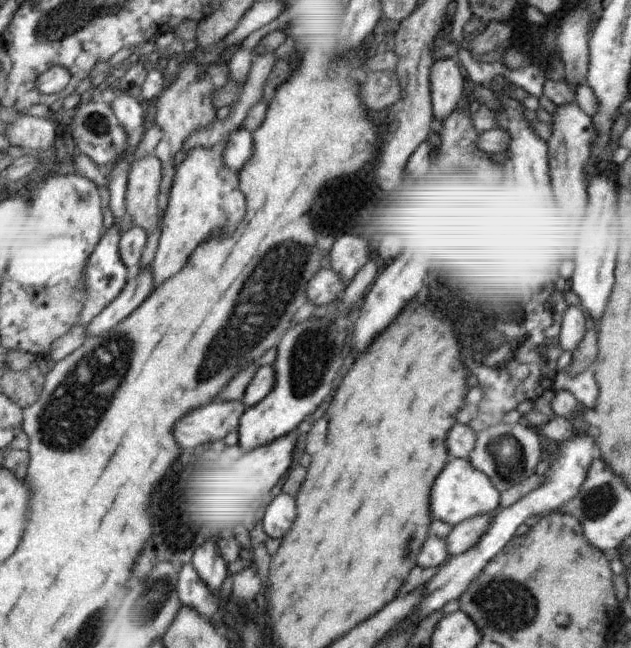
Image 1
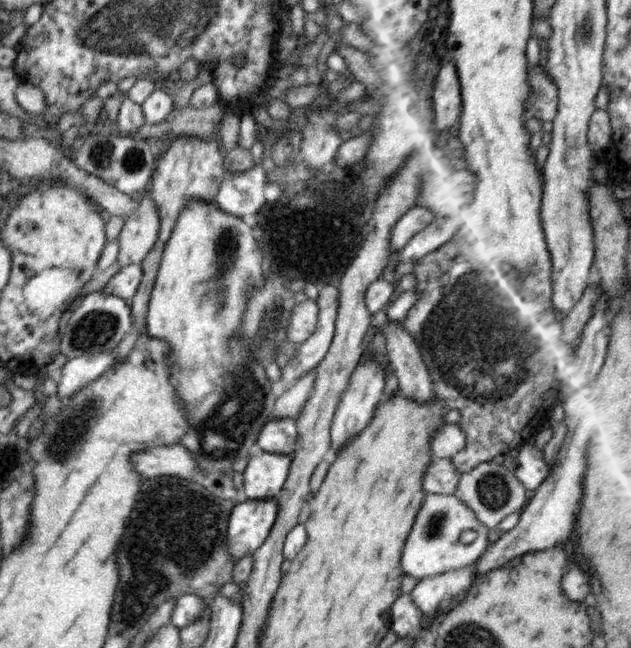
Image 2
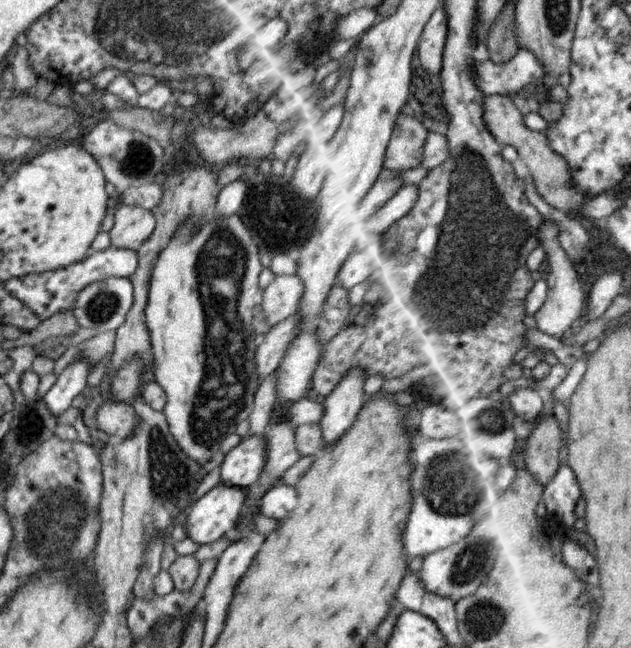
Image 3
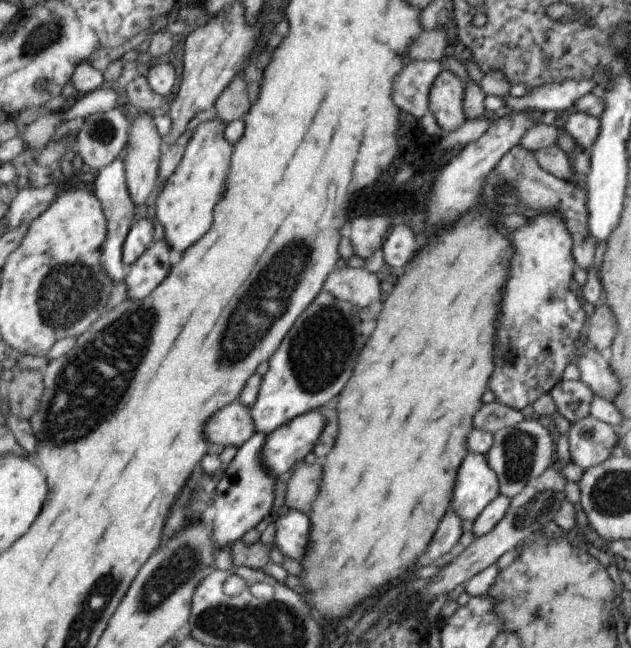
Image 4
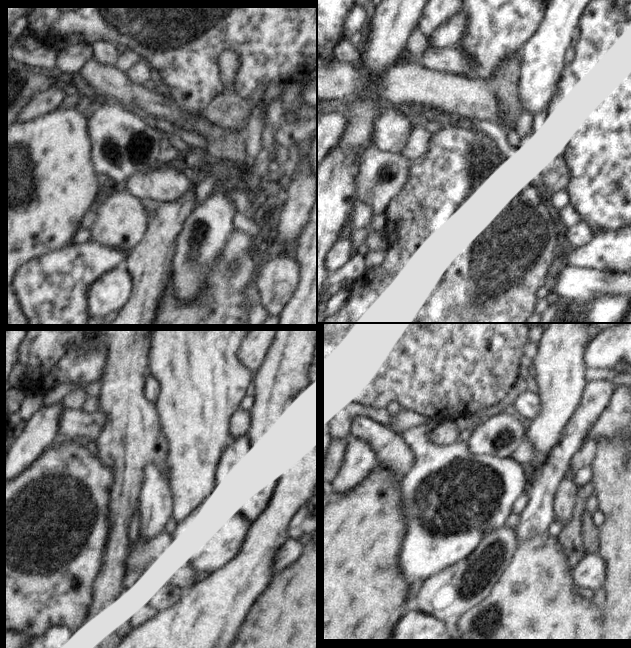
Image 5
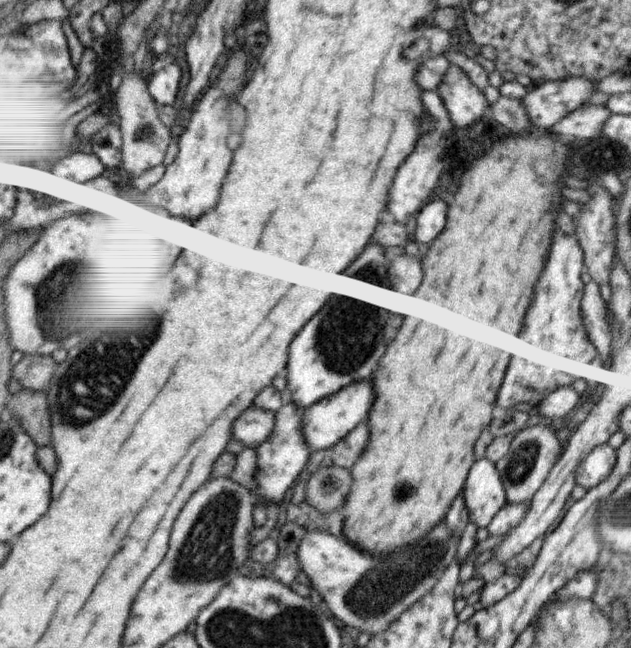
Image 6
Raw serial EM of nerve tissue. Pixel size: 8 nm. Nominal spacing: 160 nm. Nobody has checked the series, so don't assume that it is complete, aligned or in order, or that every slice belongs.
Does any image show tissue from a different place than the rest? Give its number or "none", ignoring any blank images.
none

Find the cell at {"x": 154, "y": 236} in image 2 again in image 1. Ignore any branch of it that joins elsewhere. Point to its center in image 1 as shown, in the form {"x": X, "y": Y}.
{"x": 145, "y": 182}

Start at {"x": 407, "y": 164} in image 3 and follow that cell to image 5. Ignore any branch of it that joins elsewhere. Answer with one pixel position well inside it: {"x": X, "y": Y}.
{"x": 391, "y": 128}

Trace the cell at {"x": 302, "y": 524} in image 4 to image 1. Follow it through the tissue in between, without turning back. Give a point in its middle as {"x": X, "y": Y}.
{"x": 277, "y": 516}

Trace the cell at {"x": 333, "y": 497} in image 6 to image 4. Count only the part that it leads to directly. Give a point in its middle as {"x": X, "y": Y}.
{"x": 304, "y": 484}

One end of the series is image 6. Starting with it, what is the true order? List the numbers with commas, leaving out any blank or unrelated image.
6, 4, 1, 2, 3, 5

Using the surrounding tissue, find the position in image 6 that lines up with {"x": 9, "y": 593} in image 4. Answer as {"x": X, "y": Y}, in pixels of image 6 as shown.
{"x": 13, "y": 592}

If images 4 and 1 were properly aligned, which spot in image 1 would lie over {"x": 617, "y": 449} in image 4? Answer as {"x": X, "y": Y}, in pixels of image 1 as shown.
{"x": 617, "y": 449}

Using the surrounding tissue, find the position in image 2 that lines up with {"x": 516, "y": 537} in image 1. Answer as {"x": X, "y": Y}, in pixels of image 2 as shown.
{"x": 506, "y": 580}

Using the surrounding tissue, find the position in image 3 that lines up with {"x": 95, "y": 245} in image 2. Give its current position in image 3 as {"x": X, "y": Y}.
{"x": 97, "y": 222}

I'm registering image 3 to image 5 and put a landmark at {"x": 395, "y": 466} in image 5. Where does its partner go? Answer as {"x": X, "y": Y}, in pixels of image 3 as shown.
{"x": 374, "y": 455}

